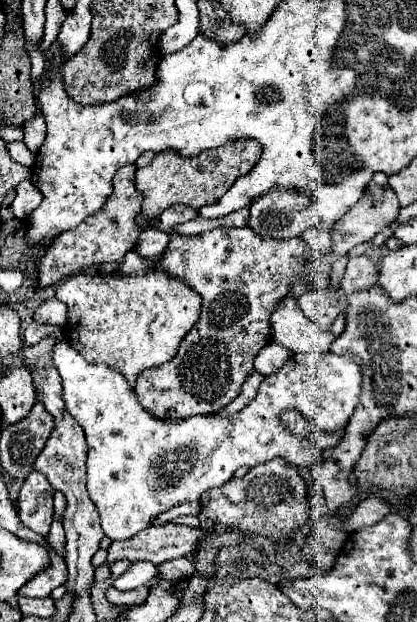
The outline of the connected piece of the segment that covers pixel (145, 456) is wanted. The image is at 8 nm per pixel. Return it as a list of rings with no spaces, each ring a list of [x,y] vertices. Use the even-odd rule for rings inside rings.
[[[63,340],[55,346],[53,362],[61,376],[65,408],[87,436],[87,492],[91,502],[99,510],[101,528],[109,540],[133,538],[137,532],[151,526],[151,522],[169,508],[179,506],[183,502],[199,500],[201,494],[209,488],[217,488],[229,482],[239,466],[253,468],[277,456],[289,460],[293,466],[317,464],[321,460],[321,454],[309,444],[309,440],[299,440],[291,436],[279,420],[279,414],[285,408],[295,408],[303,416],[311,418],[323,432],[335,432],[347,426],[361,396],[362,373],[351,358],[337,356],[331,352],[293,354],[275,374],[269,374],[261,382],[257,396],[241,412],[235,412],[229,418],[209,414],[185,418],[181,422],[169,422],[155,418],[153,414],[147,414],[147,410],[143,410],[133,388],[125,382],[123,374],[111,370],[105,364],[87,362],[77,350],[69,346],[69,342]]]

